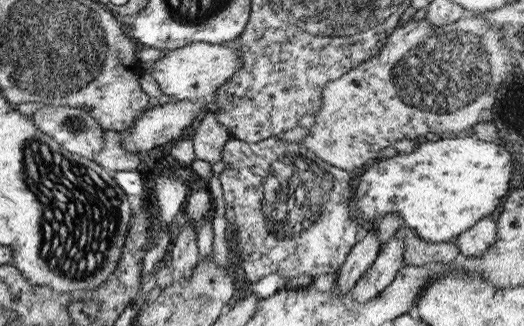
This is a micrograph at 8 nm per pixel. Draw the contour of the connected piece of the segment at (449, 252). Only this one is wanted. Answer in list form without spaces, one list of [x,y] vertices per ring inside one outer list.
[[[405,226],[397,229],[393,236],[404,241],[405,251],[402,257],[404,265],[419,267],[431,261],[450,264],[459,257],[458,247],[452,242],[453,239],[447,242],[426,242],[414,236],[414,231]]]

